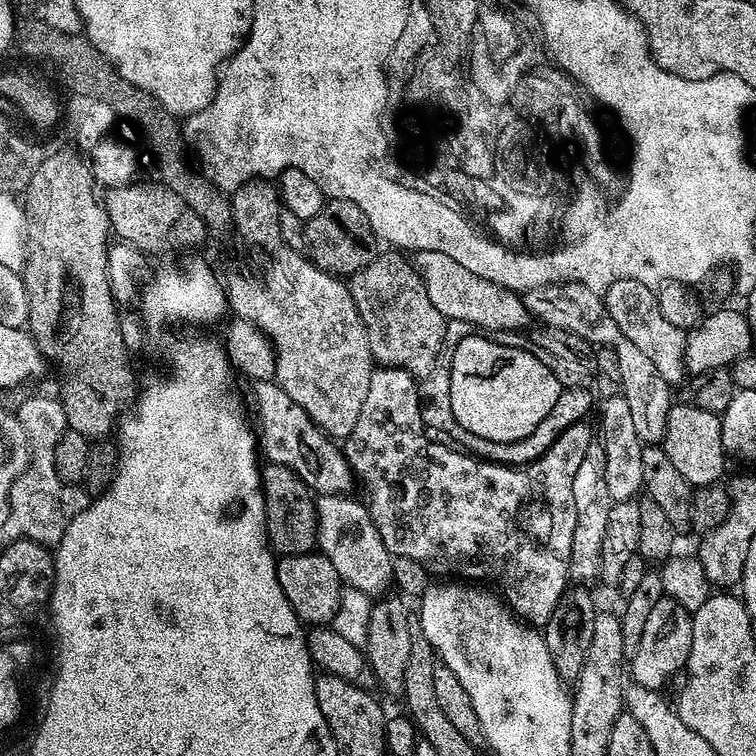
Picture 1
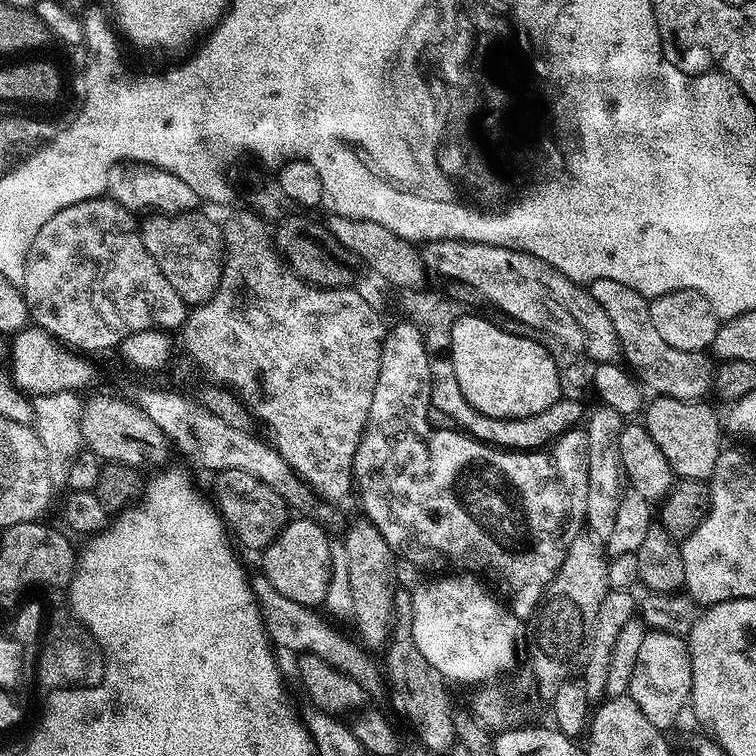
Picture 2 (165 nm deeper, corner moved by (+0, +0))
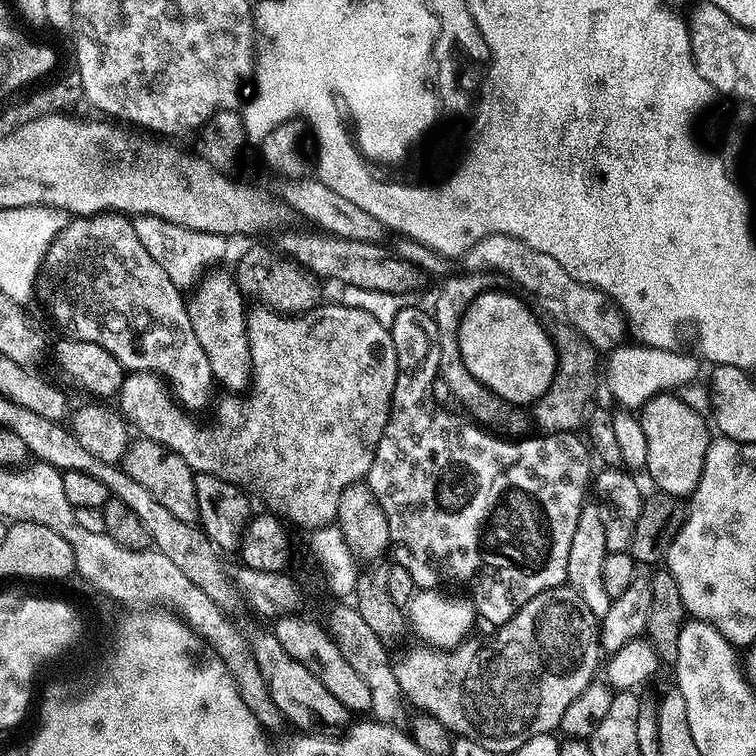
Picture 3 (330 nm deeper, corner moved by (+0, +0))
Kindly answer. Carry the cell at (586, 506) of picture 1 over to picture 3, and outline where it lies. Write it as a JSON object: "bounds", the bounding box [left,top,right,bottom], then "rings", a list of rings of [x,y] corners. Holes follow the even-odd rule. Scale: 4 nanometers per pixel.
{"bounds":[394,586,602,754],"rings":[[[561,586],[530,598],[495,632],[492,645],[481,652],[476,638],[469,638],[451,650],[419,646],[394,665],[401,692],[417,713],[438,718],[453,737],[478,742],[493,754],[510,754],[530,738],[555,733],[570,704],[597,679],[596,667],[602,664],[600,625],[579,593]]]}

